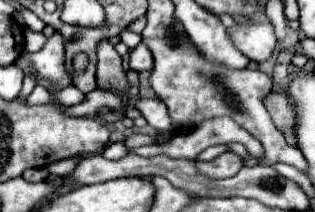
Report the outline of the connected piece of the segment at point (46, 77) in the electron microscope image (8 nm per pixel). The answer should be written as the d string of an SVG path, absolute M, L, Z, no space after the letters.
M56 32L42 50L28 54L28 60L36 68L36 84L50 88L50 86L68 86L70 74L64 68L64 38Z

